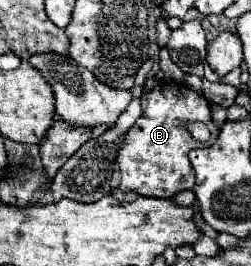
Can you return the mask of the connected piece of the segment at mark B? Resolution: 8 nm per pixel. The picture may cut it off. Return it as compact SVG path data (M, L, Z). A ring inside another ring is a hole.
M158 82L152 90L144 90L142 98L142 116L126 132L124 142L120 144L116 164L122 174L120 190L136 190L140 196L152 198L172 198L176 192L192 190L194 170L188 160L192 148L204 148L206 142L196 142L188 132L188 124L204 122L210 130L210 140L218 138L218 128L212 122L208 102L202 94L196 94L186 84L178 82Z

